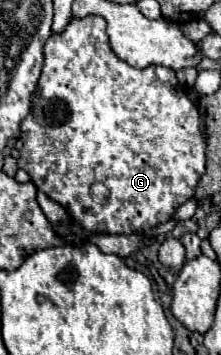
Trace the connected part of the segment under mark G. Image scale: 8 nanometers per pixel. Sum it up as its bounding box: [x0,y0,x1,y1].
[19,17,205,235]

